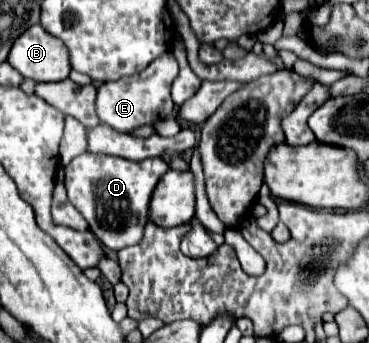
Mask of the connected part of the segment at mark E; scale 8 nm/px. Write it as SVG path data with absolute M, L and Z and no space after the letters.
M164 53L158 59L154 59L142 73L136 73L132 77L124 77L118 81L108 81L98 87L98 97L96 97L96 111L102 123L110 125L116 131L130 133L140 125L152 125L158 121L158 109L160 109L160 119L166 119L174 103L170 99L170 85L178 75L178 63L172 53Z

